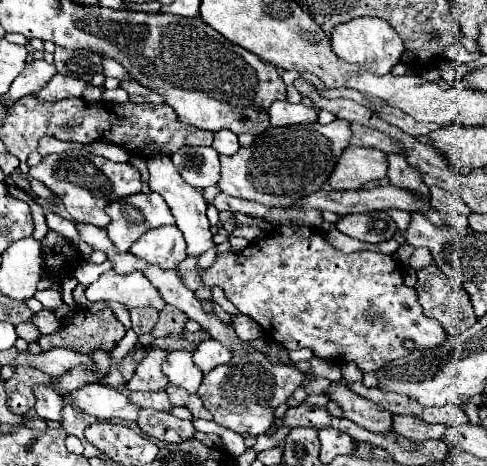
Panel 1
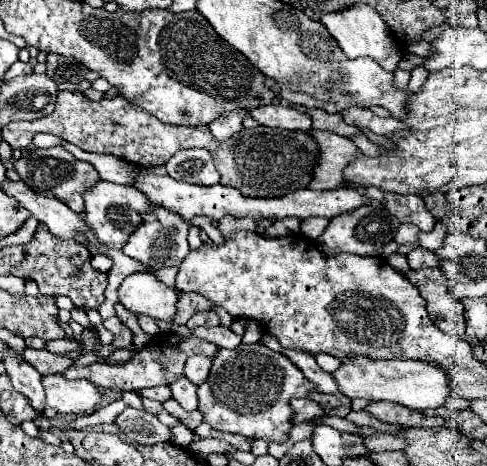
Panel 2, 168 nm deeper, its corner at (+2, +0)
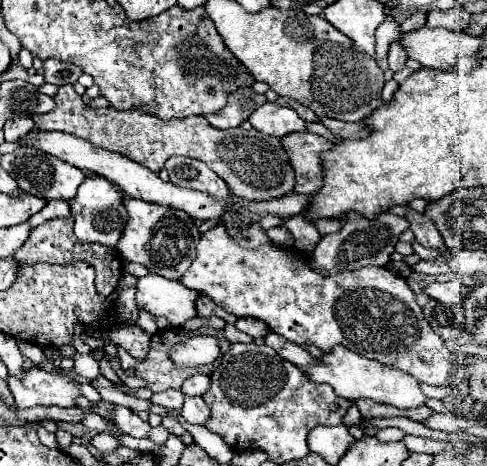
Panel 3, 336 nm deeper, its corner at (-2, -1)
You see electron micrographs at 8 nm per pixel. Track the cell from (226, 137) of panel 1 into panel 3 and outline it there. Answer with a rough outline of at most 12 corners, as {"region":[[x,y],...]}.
{"region":[[250,87],[228,93],[228,103],[204,117],[218,129],[238,127],[264,95]]}

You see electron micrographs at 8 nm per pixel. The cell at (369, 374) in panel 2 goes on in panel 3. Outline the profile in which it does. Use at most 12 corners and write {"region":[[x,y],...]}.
{"region":[[346,347],[302,369],[350,401],[398,409],[426,399],[414,377]]}

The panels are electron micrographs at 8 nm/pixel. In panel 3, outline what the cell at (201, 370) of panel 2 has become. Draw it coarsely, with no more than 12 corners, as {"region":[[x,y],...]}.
{"region":[[210,377],[186,379],[180,391],[188,397],[202,397],[210,387]]}

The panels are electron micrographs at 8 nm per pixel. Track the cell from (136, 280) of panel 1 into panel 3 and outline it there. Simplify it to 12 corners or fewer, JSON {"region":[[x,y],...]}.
{"region":[[154,273],[136,283],[136,303],[182,327],[200,293]]}

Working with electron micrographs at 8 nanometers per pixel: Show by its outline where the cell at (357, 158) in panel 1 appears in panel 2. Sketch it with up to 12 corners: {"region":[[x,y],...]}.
{"region":[[316,130],[320,164],[310,186],[344,186],[344,168],[364,154],[350,138]]}

